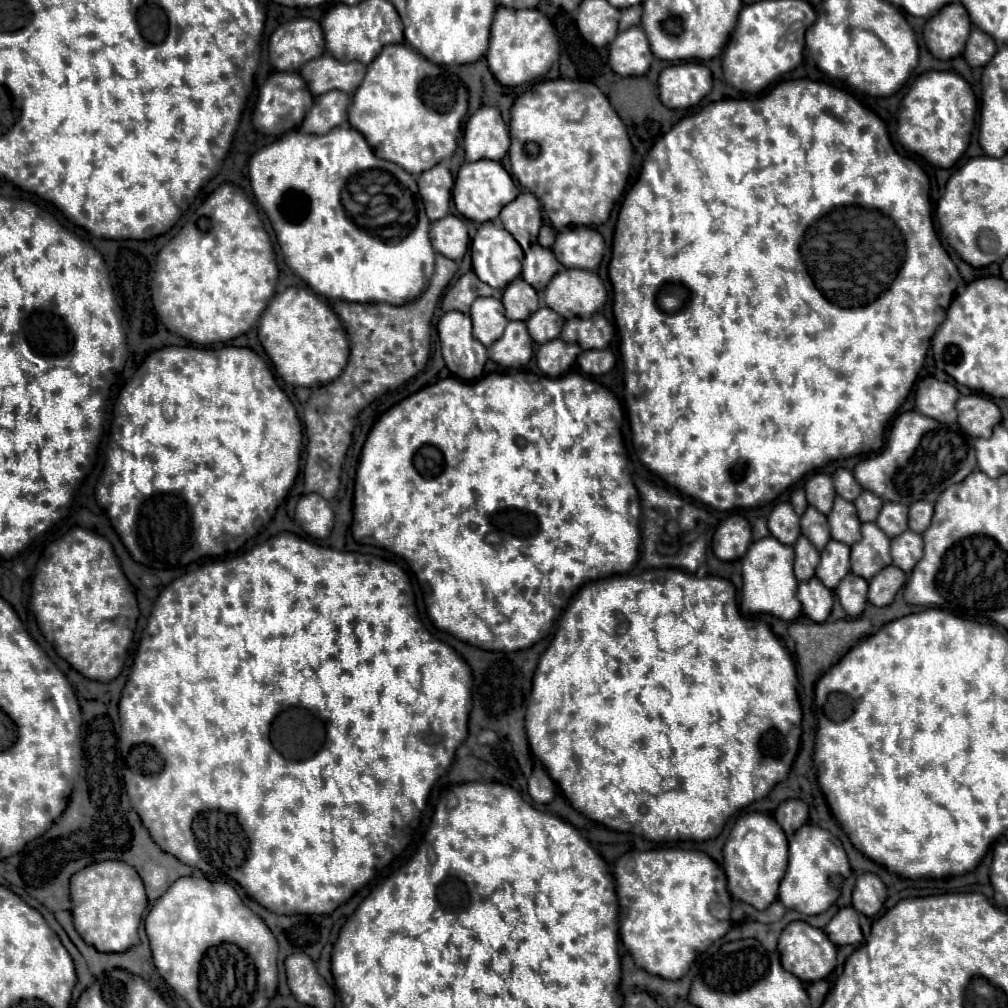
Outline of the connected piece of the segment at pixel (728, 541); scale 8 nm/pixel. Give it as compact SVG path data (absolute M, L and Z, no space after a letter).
M730 515L722 521L712 537L714 555L722 561L740 559L750 545L750 523L742 515Z

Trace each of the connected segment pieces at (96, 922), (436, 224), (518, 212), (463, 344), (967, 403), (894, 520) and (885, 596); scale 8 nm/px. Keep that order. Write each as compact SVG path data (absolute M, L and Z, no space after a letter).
M100 861L80 869L70 879L74 927L80 937L102 953L122 953L138 943L138 925L148 905L140 875L124 861Z
M446 215L438 221L432 221L430 241L432 241L434 251L442 253L448 259L462 261L462 257L468 249L470 237L468 237L468 229L462 219L454 217L454 215Z
M524 191L520 193L504 211L500 211L500 221L504 229L522 245L522 249L528 249L532 243L536 243L538 229L542 225L542 207L540 201Z
M448 311L438 321L438 337L446 367L460 379L476 379L488 359L486 347L472 337L472 321L460 311Z
M964 395L956 403L958 425L972 437L992 435L992 427L1000 423L1000 409L982 395Z
M884 501L884 507L876 519L876 525L888 535L896 537L908 529L908 507L902 503L888 503Z
M888 565L880 569L870 581L868 581L868 601L876 607L884 607L892 603L896 591L906 583L904 571L900 571L894 565Z

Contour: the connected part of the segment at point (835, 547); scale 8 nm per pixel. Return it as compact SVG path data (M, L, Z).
M830 541L820 553L820 563L816 567L816 577L828 587L834 589L840 579L850 571L850 547L840 541Z

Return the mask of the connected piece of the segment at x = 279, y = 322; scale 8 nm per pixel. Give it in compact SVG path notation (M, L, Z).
M288 287L272 299L260 319L258 337L282 379L298 387L330 383L340 375L348 361L348 337L338 315L304 289Z

